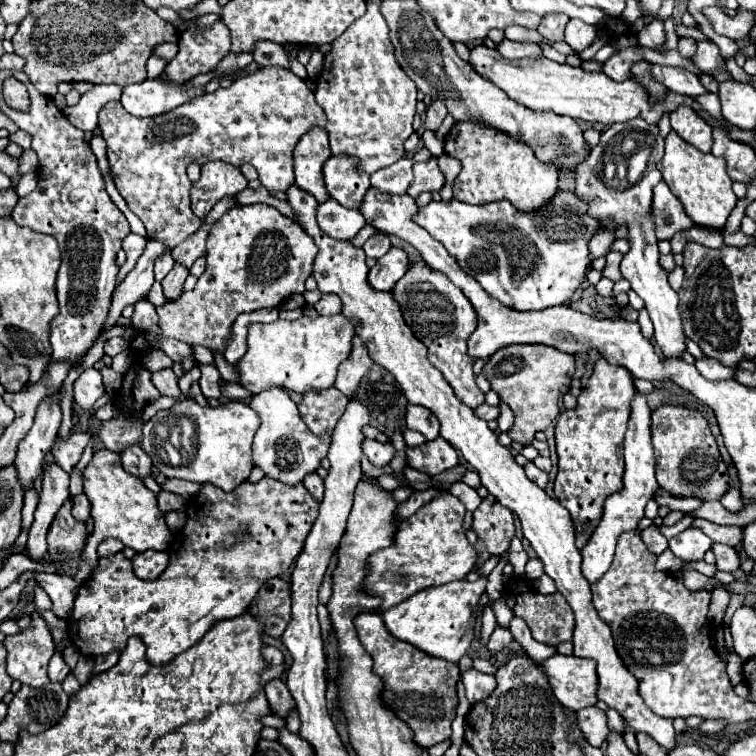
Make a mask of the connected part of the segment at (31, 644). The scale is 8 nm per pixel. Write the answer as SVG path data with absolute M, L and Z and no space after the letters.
M39 615L31 619L33 629L5 637L3 641L7 649L7 673L29 687L43 687L49 683L47 665L55 655L55 645L45 621Z

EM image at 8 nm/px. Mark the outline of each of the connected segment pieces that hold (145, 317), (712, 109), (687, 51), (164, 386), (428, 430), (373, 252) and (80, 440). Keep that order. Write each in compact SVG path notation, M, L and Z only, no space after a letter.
M141 299L135 303L135 313L131 317L131 323L135 329L139 331L159 331L157 329L157 313L155 313L155 307L147 301L147 299Z
M709 92L696 97L695 101L697 101L701 105L702 109L709 113L709 115L714 119L722 119L721 105L717 94Z
M679 39L679 45L677 45L677 51L681 53L681 57L685 59L691 59L691 55L695 55L695 47L697 47L697 41L695 39Z
M161 369L161 371L155 371L151 375L151 381L153 385L159 389L161 395L167 395L167 397L179 397L179 385L177 385L177 375L173 373L173 369Z
M407 405L405 421L407 421L407 429L423 433L427 441L439 437L439 419L427 407Z
M375 233L373 237L369 237L363 245L363 251L367 257L373 257L373 259L379 259L383 257L387 251L391 249L391 243L389 243L389 237L383 235L383 233Z
M71 433L71 437L67 441L55 441L55 445L51 449L55 455L55 463L63 471L71 473L71 469L79 463L89 439L91 439L91 435L87 435L87 433Z

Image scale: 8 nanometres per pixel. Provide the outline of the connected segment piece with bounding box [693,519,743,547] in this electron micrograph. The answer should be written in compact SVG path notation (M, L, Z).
M695 519L693 527L699 527L705 531L715 543L725 543L725 545L739 545L743 541L743 529L741 527L729 527L729 525L715 525L705 519Z

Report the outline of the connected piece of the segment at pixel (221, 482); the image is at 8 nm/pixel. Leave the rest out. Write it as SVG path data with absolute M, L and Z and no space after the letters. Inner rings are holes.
M185 399L167 411L157 411L155 417L143 425L141 447L151 457L153 467L165 477L179 477L195 483L213 483L223 491L231 491L251 475L253 469L251 443L257 429L259 429L259 415L243 401L227 401L217 407L209 405L203 407L195 403L195 399ZM171 415L189 417L195 423L197 445L193 451L181 453L169 441L161 439L161 435L157 433L157 425Z

